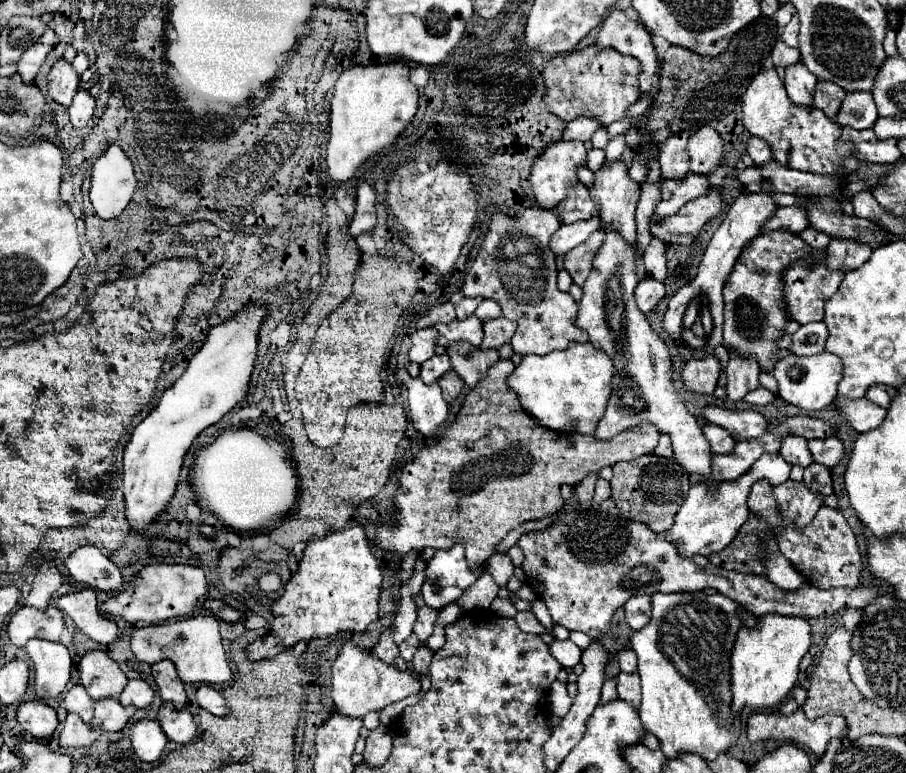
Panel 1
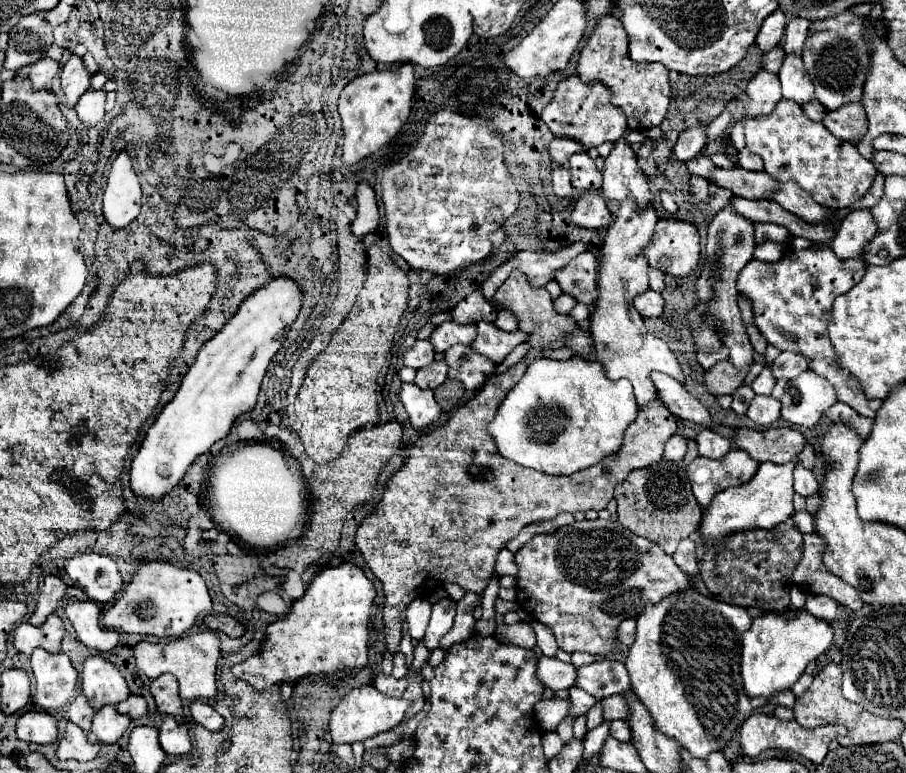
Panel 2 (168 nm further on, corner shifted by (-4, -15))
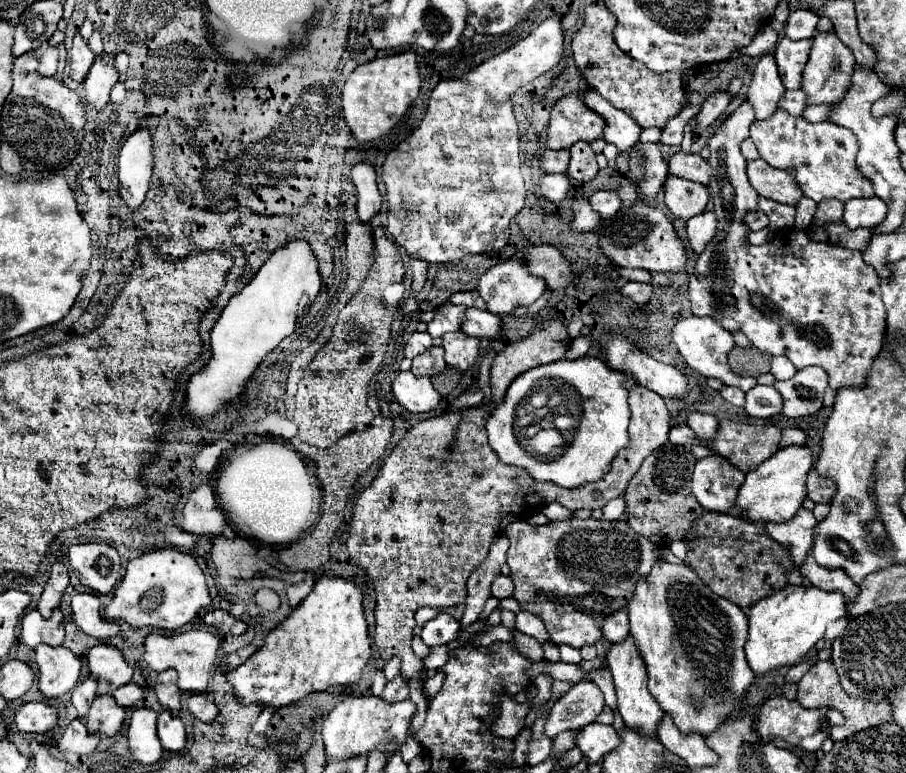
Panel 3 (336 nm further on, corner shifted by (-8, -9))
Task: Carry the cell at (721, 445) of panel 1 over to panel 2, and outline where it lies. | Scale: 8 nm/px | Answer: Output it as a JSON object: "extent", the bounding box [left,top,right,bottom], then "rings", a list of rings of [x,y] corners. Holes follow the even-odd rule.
{"extent":[695,429,731,459],"rings":[[[703,429],[695,437],[695,441],[697,441],[697,447],[699,447],[699,455],[709,457],[709,459],[721,459],[731,449],[731,441],[725,439],[723,435],[711,431],[711,429]]]}

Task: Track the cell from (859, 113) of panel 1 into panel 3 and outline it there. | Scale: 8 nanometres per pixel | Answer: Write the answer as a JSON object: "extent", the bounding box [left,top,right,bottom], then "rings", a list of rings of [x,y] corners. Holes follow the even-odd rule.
{"extent":[803,105,831,123],"rings":[[[809,105],[809,109],[805,109],[803,117],[811,123],[817,123],[817,121],[829,121],[829,113],[831,113],[831,105]]]}

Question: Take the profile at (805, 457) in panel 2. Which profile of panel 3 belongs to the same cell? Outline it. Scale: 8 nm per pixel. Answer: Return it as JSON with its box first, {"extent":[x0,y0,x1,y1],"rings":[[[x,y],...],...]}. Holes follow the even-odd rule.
{"extent":[781,429,807,447],"rings":[[[785,429],[785,431],[783,431],[781,447],[787,447],[787,445],[805,447],[805,441],[807,441],[807,435],[805,435],[801,429]]]}

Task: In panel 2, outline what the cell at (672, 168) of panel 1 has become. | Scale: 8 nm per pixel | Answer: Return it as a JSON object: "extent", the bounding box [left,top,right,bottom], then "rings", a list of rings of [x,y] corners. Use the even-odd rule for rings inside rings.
{"extent":[673,125,707,161],"rings":[[[693,125],[693,127],[685,129],[683,133],[679,133],[679,139],[673,147],[673,153],[677,155],[677,159],[687,161],[687,159],[695,157],[703,149],[705,143],[707,143],[707,127]]]}

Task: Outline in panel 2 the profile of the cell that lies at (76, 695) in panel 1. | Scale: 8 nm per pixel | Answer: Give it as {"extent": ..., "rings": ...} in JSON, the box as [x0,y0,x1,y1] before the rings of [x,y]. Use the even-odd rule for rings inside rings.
{"extent":[69,695,95,731],"rings":[[[77,695],[73,699],[73,703],[69,705],[69,721],[79,725],[83,731],[89,731],[91,727],[91,719],[95,715],[95,711],[89,707],[89,701],[85,699],[85,695]]]}

